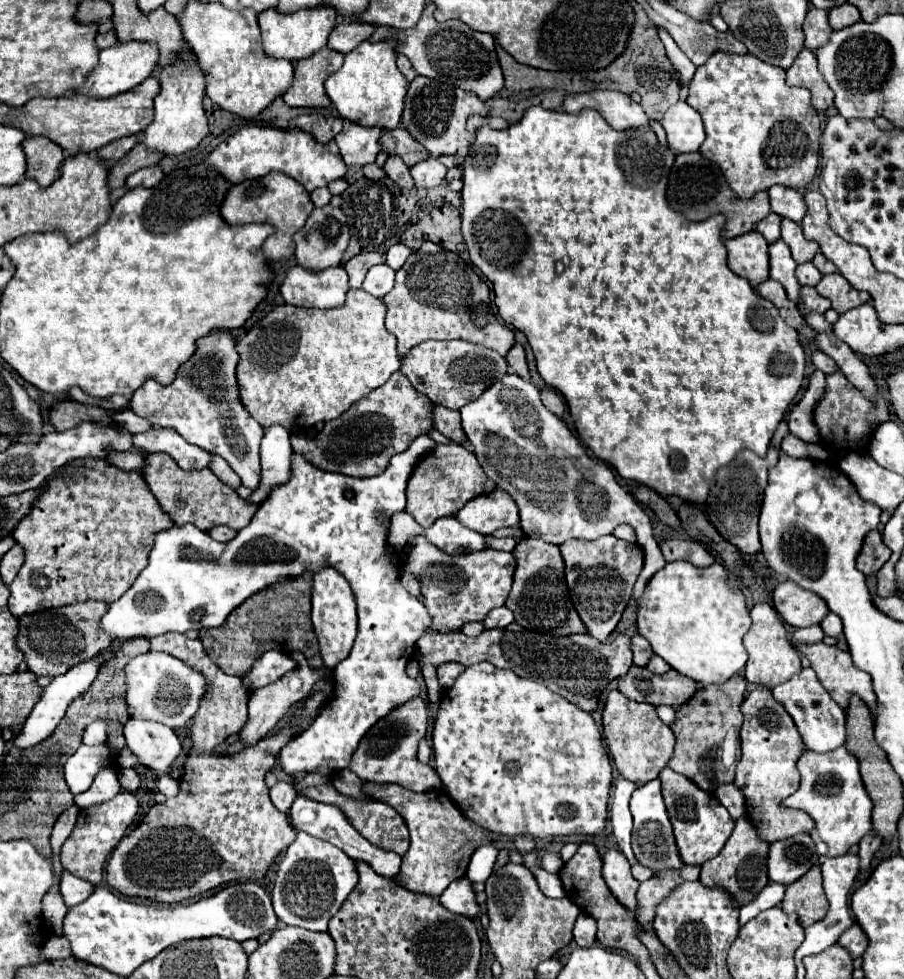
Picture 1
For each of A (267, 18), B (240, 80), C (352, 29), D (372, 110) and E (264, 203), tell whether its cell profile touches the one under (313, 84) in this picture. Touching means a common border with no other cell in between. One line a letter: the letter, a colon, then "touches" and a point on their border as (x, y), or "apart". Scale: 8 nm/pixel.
A: touches (312, 54)
B: touches (292, 80)
C: touches (336, 50)
D: touches (327, 78)
E: apart

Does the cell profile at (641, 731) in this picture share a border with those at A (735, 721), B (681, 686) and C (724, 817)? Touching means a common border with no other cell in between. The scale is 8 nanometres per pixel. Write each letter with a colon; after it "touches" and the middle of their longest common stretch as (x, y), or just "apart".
A: touches (674, 744)
B: touches (635, 700)
C: touches (661, 770)

